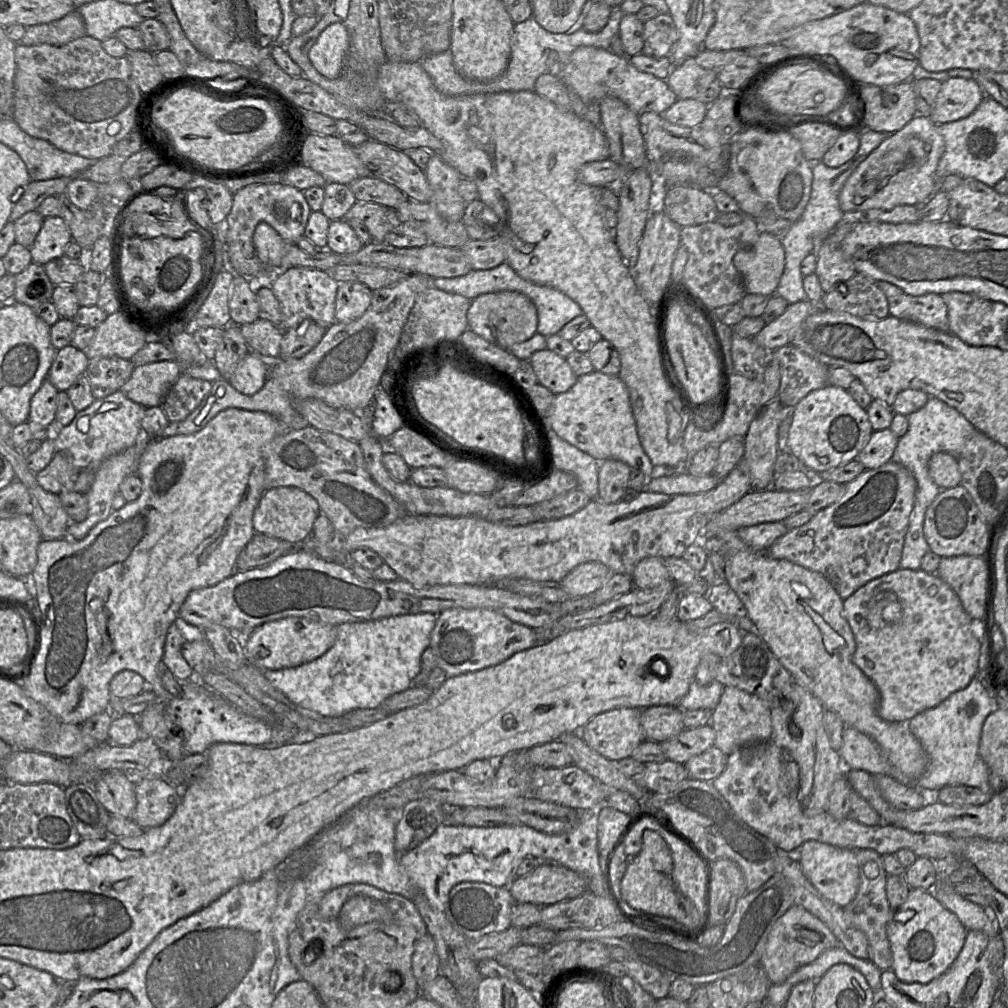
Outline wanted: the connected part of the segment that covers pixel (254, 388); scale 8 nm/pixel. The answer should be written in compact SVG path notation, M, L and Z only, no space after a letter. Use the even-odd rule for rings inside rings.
M250 351L237 365L228 382L240 393L253 395L257 393L268 378L265 360Z

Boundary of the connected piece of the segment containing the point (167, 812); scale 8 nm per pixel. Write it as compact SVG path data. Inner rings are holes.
M146 777L135 784L136 807L131 816L143 829L164 824L181 800L181 789L164 777Z

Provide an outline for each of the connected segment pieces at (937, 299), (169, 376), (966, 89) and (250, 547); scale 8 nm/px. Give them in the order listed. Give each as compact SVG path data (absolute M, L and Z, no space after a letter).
M877 281L877 286L888 300L891 316L927 328L950 332L947 305L942 295L928 293L912 296L886 281Z
M176 360L148 363L135 367L119 391L144 408L157 407L181 373Z
M950 78L943 82L929 118L936 125L966 118L977 109L985 96L976 80Z
M255 533L238 555L235 571L245 572L269 565L297 546L288 541Z

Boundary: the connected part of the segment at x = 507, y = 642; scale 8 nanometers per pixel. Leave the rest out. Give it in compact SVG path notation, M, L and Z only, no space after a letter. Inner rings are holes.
M450 608L438 614L429 647L435 654L437 667L444 670L450 678L500 664L515 653L529 649L537 643L534 629L515 623L498 612L486 608Z

